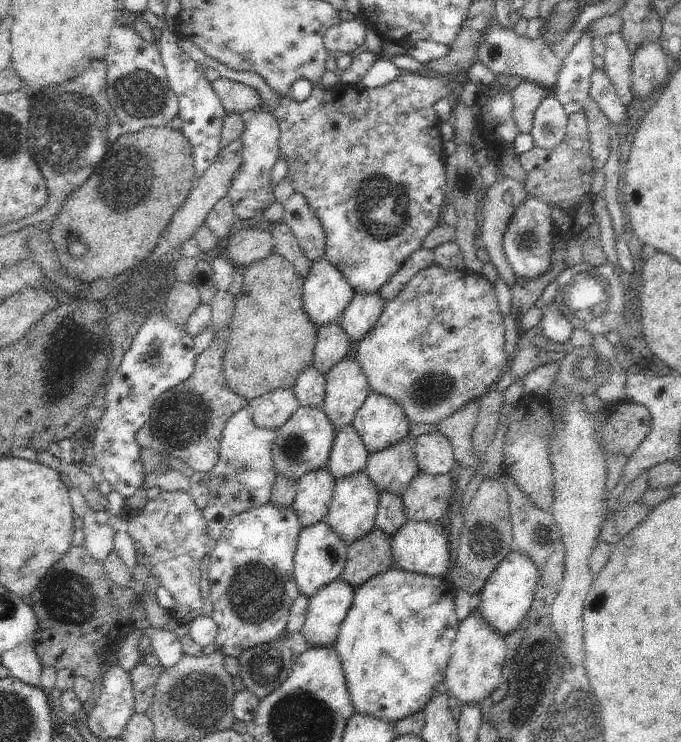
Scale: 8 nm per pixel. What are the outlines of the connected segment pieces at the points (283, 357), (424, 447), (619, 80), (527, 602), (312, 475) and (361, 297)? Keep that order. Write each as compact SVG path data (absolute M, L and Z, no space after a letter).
M276 252L268 255L251 264L243 275L242 288L235 296L234 318L228 325L231 331L223 356L223 371L226 384L232 392L250 402L276 389L294 388L301 372L313 364L318 327L310 320L303 305L305 278L282 255Z
M440 432L414 437L413 451L420 473L445 475L458 468L452 445Z
M610 33L604 39L606 50L603 56L603 70L608 75L621 101L629 105L633 100L630 90L633 55L628 50L621 33Z
M511 551L487 578L482 590L475 597L474 610L505 638L520 625L526 625L526 615L532 606L535 592L541 585L541 581L534 560L525 557L521 552Z
M327 466L310 471L301 478L291 506L296 511L302 528L324 520L330 510L335 484L336 480Z
M356 293L341 314L339 324L351 342L360 342L378 322L386 301L378 293Z

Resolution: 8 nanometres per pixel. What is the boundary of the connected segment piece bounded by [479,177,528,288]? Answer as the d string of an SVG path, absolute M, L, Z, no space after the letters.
M500 177L484 192L479 206L479 229L484 243L483 247L488 252L492 264L496 266L499 278L504 280L510 288L515 285L515 273L503 257L503 234L508 228L508 221L515 213L515 208L523 203L527 197L528 194L523 182L511 177Z

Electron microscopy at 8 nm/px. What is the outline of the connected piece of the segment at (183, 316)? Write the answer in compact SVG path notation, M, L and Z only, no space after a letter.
M176 281L166 300L165 313L173 320L186 323L193 310L201 303L196 285Z

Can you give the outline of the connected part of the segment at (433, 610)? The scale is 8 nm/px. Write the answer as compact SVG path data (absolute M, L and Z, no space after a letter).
M394 566L374 575L355 590L333 647L341 660L356 713L384 719L395 726L403 718L424 712L425 706L435 697L436 690L442 686L454 651L453 642L460 624L454 608L456 595L454 586L445 577L411 573Z

